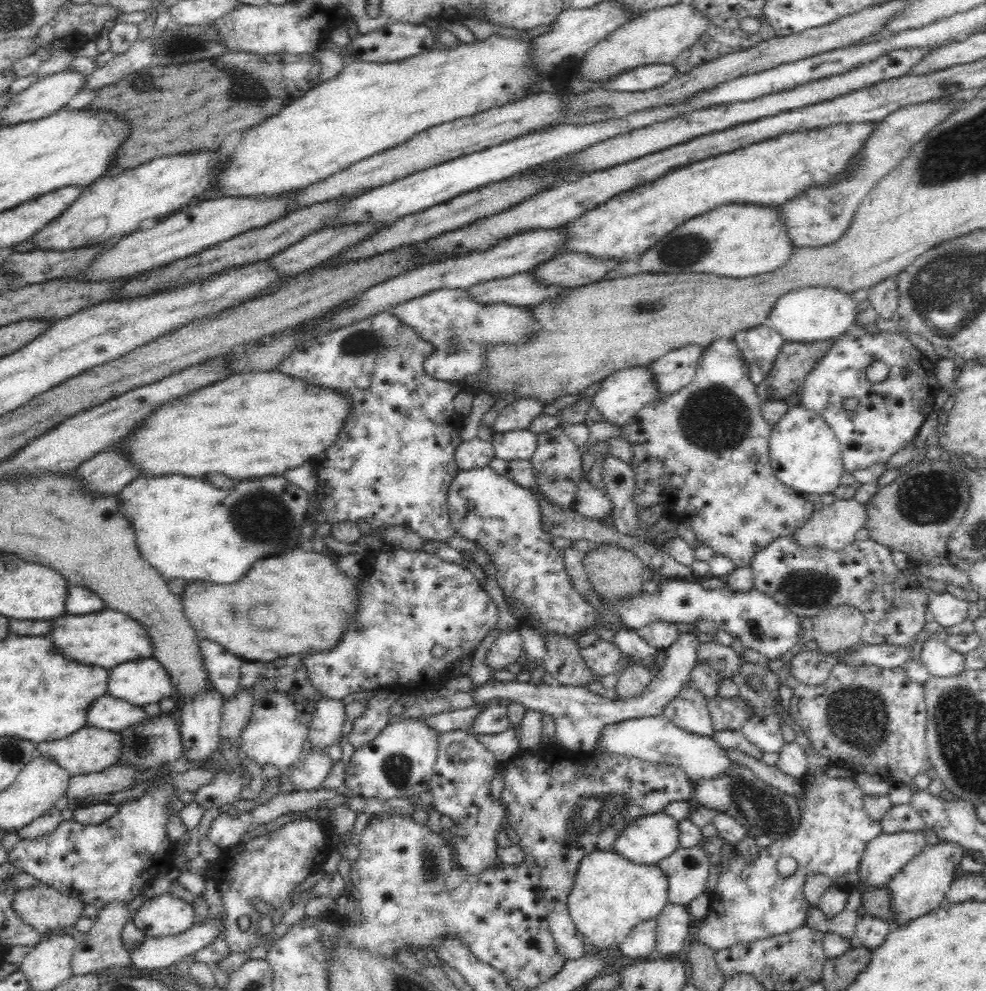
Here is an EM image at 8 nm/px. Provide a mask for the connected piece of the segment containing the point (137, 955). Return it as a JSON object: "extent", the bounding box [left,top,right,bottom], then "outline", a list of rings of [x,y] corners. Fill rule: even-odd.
{"extent":[125,877,224,970],"outline":[[[206,877],[204,880],[204,892],[202,896],[207,902],[207,907],[209,910],[209,916],[206,922],[197,925],[194,924],[180,932],[180,934],[174,934],[174,936],[150,936],[146,934],[144,940],[140,940],[138,946],[132,946],[132,948],[125,948],[132,959],[132,965],[136,969],[146,970],[156,970],[159,968],[161,970],[169,970],[173,968],[180,958],[184,958],[188,955],[195,954],[201,948],[208,946],[222,930],[224,931],[224,907],[222,907],[222,899],[220,899],[219,890],[215,886],[213,878]]]}

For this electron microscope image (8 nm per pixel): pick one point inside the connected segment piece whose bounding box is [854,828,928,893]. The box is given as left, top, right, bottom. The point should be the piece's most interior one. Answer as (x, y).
(886, 854)

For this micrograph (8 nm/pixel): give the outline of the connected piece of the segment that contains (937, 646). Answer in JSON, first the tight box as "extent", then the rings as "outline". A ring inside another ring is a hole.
{"extent":[920,635,965,676],"outline":[[[940,635],[922,642],[920,661],[931,676],[952,676],[965,669],[964,655],[950,649]]]}

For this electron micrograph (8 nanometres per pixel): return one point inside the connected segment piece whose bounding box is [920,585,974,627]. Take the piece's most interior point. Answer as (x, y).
(948, 610)

